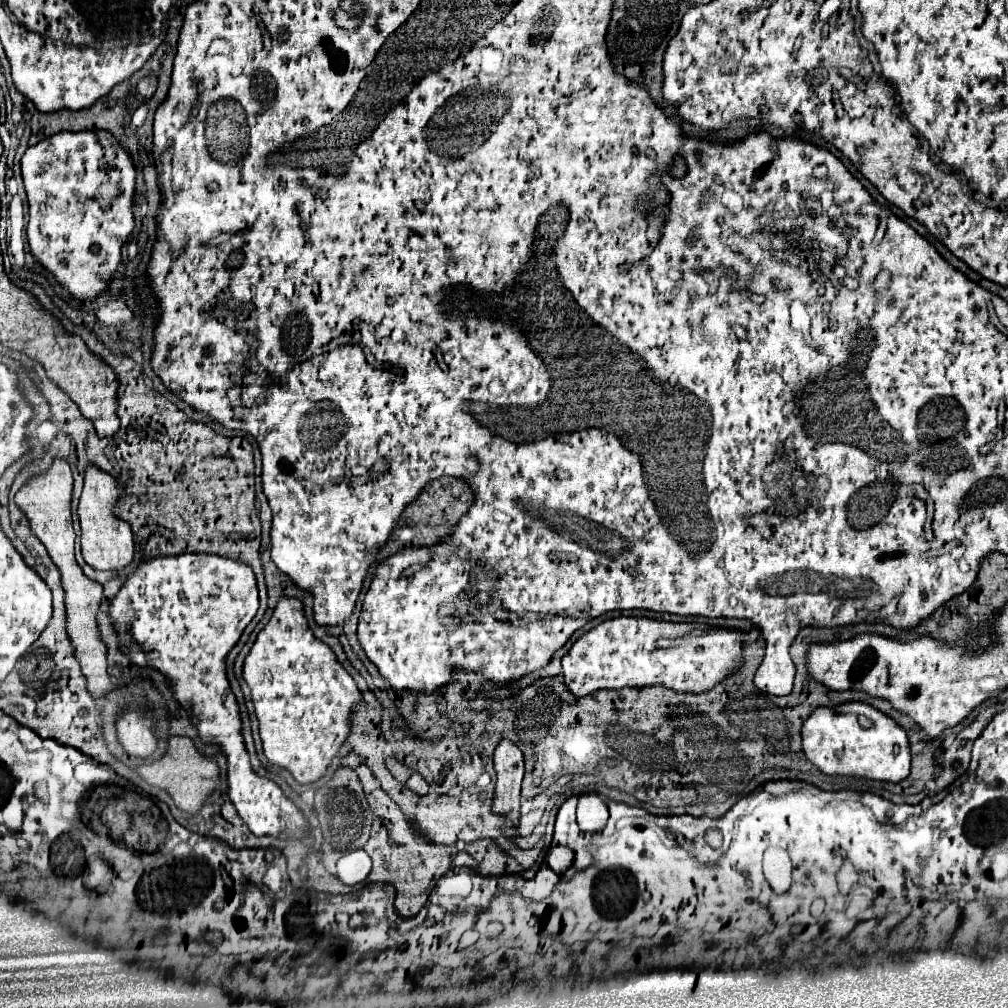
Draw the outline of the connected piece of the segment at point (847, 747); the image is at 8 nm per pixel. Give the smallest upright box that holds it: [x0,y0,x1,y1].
[802,702,910,782]

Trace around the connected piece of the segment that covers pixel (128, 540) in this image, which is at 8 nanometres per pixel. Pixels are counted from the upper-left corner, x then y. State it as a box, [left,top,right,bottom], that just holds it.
[82,466,134,570]

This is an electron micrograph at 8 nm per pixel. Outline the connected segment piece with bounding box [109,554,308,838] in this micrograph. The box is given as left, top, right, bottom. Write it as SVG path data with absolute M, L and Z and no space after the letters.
M178 554L178 556L154 558L150 562L144 562L134 574L130 574L126 578L124 588L112 600L109 617L116 626L116 632L120 634L122 650L130 656L130 660L138 666L152 666L164 672L174 686L176 700L182 706L186 704L192 706L190 712L194 714L200 738L204 742L222 744L228 756L228 794L240 818L248 824L248 828L256 836L272 834L278 838L302 838L304 830L308 828L302 812L282 794L278 784L254 774L254 770L250 768L250 760L240 734L238 704L226 680L226 670L224 670L226 654L240 640L244 628L252 622L256 610L258 610L258 590L250 566L216 554Z

